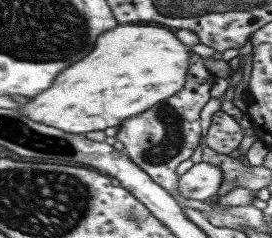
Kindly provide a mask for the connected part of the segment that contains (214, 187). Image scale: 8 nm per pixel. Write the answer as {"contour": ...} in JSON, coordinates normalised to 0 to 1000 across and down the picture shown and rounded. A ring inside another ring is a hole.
{"contour":[[[750,676],[721,685],[654,756],[654,819],[728,845],[783,840],[816,777],[816,710]]]}

